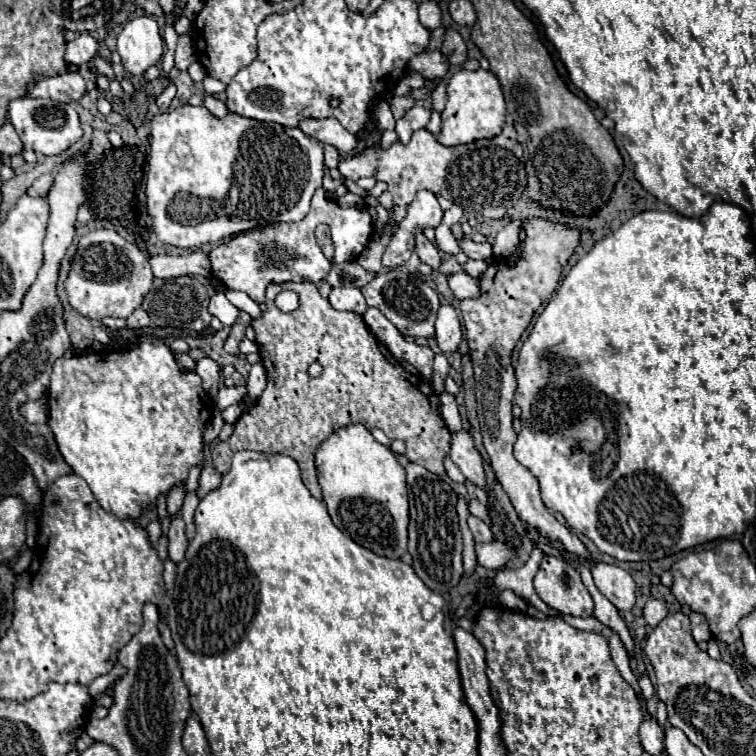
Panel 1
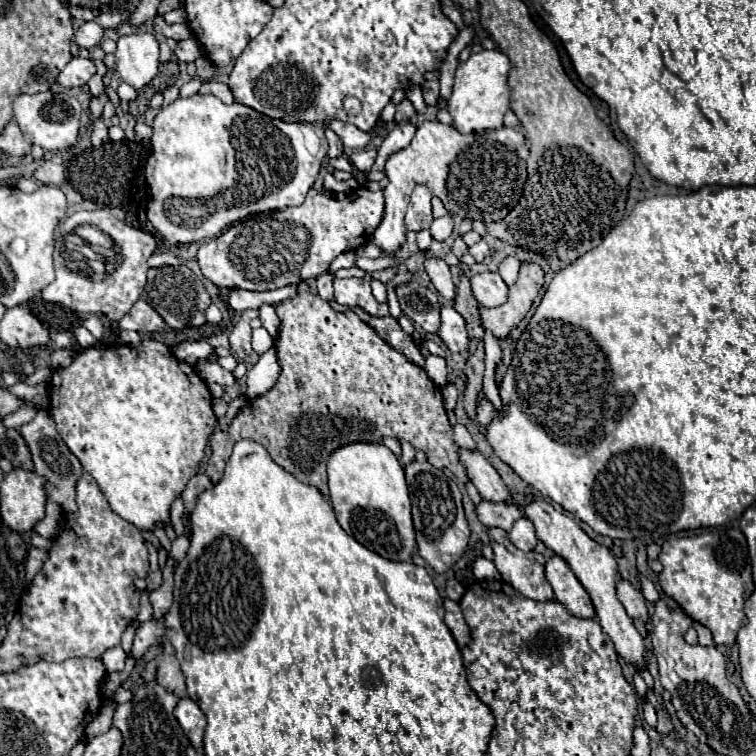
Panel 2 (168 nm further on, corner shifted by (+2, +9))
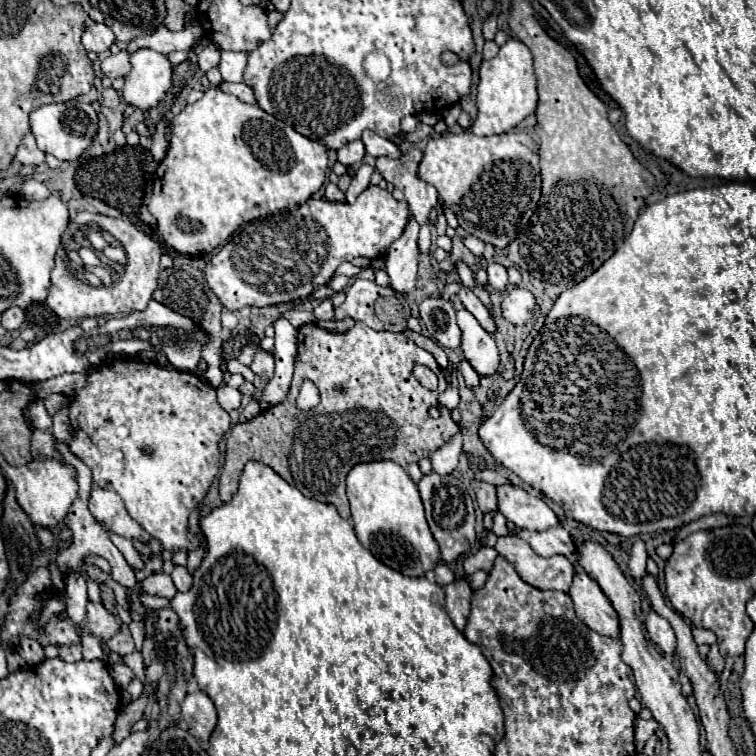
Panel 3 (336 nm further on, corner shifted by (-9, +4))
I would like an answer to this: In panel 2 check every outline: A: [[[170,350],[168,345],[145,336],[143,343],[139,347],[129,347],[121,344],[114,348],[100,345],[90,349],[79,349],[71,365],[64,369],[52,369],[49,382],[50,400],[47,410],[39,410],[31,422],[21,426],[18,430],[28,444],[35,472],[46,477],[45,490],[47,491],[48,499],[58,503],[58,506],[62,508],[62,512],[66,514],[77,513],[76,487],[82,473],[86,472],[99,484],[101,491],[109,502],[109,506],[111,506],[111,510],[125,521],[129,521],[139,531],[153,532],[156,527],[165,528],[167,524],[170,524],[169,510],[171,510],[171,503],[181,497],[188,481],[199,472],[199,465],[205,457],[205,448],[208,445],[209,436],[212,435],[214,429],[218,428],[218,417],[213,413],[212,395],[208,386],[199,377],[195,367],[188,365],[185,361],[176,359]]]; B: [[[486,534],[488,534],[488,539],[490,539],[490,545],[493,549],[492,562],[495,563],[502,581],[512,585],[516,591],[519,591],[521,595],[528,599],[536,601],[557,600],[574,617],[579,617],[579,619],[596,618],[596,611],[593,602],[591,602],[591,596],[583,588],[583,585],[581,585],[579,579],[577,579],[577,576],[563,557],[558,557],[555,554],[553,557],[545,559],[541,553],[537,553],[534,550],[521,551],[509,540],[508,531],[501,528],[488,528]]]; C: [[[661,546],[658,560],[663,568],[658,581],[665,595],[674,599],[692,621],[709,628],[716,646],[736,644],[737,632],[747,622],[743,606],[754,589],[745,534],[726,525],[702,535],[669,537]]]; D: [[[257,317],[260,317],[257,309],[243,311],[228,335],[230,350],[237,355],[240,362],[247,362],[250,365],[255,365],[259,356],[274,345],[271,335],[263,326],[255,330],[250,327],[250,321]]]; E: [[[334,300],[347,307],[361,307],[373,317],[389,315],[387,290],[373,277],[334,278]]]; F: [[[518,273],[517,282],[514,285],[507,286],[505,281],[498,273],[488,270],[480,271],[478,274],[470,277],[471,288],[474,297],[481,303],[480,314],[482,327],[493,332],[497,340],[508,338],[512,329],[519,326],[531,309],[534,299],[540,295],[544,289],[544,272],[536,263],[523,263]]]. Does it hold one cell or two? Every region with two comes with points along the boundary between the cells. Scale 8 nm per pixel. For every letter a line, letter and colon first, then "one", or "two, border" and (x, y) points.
A: two, border (47, 410), (54, 421), (60, 438), (79, 461), (84, 471)
B: two, border (546, 559), (544, 577), (550, 585), (555, 599)
C: one
D: two, border (252, 330), (251, 347), (259, 355)
E: two, border (368, 277), (367, 280), (372, 294), (380, 302), (385, 302)
F: two, border (509, 286), (507, 300), (503, 304), (494, 307), (481, 306)

